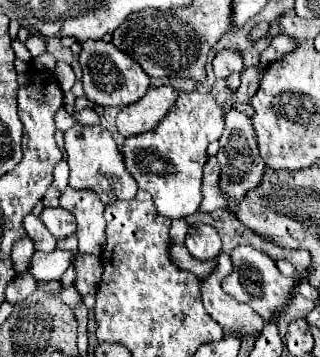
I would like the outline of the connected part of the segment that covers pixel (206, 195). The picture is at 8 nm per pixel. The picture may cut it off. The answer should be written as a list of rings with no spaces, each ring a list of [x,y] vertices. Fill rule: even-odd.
[[[209,156],[207,164],[205,164],[205,174],[203,174],[203,204],[201,210],[203,212],[217,212],[217,210],[225,210],[225,204],[229,200],[225,200],[225,194],[221,194],[219,190],[219,164],[215,156]]]

